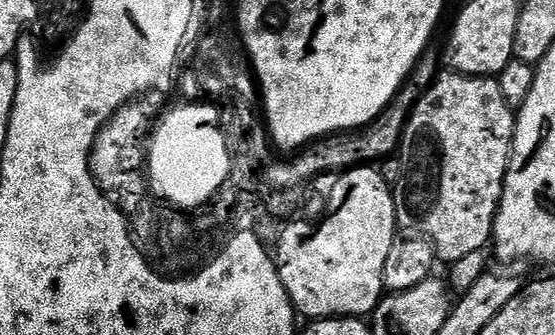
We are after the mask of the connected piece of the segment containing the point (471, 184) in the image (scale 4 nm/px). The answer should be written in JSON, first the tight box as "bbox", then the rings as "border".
{"bbox":[392,73,515,265],"border":[[[441,73],[433,80],[431,86],[425,90],[417,104],[414,105],[405,132],[401,138],[399,158],[401,160],[401,176],[399,181],[392,184],[393,200],[395,201],[395,217],[398,228],[413,237],[425,239],[437,251],[437,258],[442,264],[451,265],[462,257],[476,251],[484,251],[490,246],[493,238],[493,222],[501,204],[501,190],[505,184],[505,174],[509,168],[509,154],[513,152],[513,129],[515,126],[514,108],[503,101],[503,93],[499,90],[496,78],[484,75],[458,75],[456,73]]]}

